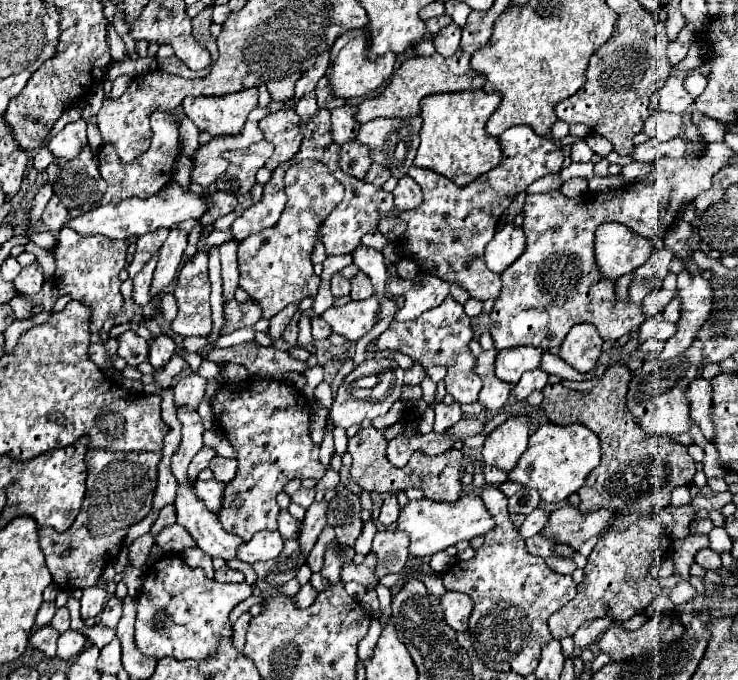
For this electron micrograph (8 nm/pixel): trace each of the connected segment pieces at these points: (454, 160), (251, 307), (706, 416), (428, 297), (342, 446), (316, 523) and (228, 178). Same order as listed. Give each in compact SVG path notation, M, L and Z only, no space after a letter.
M482 89L458 91L458 93L438 93L422 99L422 143L414 159L416 167L432 169L458 187L468 185L476 177L498 167L502 161L502 149L496 137L488 137L486 121L500 105L498 93L484 93Z
M248 299L246 303L238 301L226 301L224 303L224 327L220 329L220 335L232 333L242 327L254 327L256 321L262 317L262 307Z
M696 379L690 387L690 415L692 421L700 427L706 441L714 441L714 423L712 423L712 385L706 379Z
M397 263L387 265L394 274L389 290L395 296L406 299L404 307L396 313L396 321L408 321L420 317L424 311L438 307L450 293L458 303L466 303L470 299L470 293L460 287L460 291L452 283L444 283L436 275L418 275L416 279L404 280L397 276Z
M336 427L336 429L334 429L334 447L336 447L336 451L338 451L340 455L344 455L346 447L348 447L346 431L344 431L344 429L340 429L340 427Z
M326 499L314 501L306 509L306 517L304 517L304 523L302 523L302 533L300 533L300 547L302 547L304 553L308 553L316 545L316 539L326 525L326 511L328 511Z
M260 141L240 151L226 151L226 159L230 161L228 169L220 175L216 189L226 191L232 195L246 195L250 193L252 185L256 183L256 173L266 161L272 157L274 145L270 141Z

